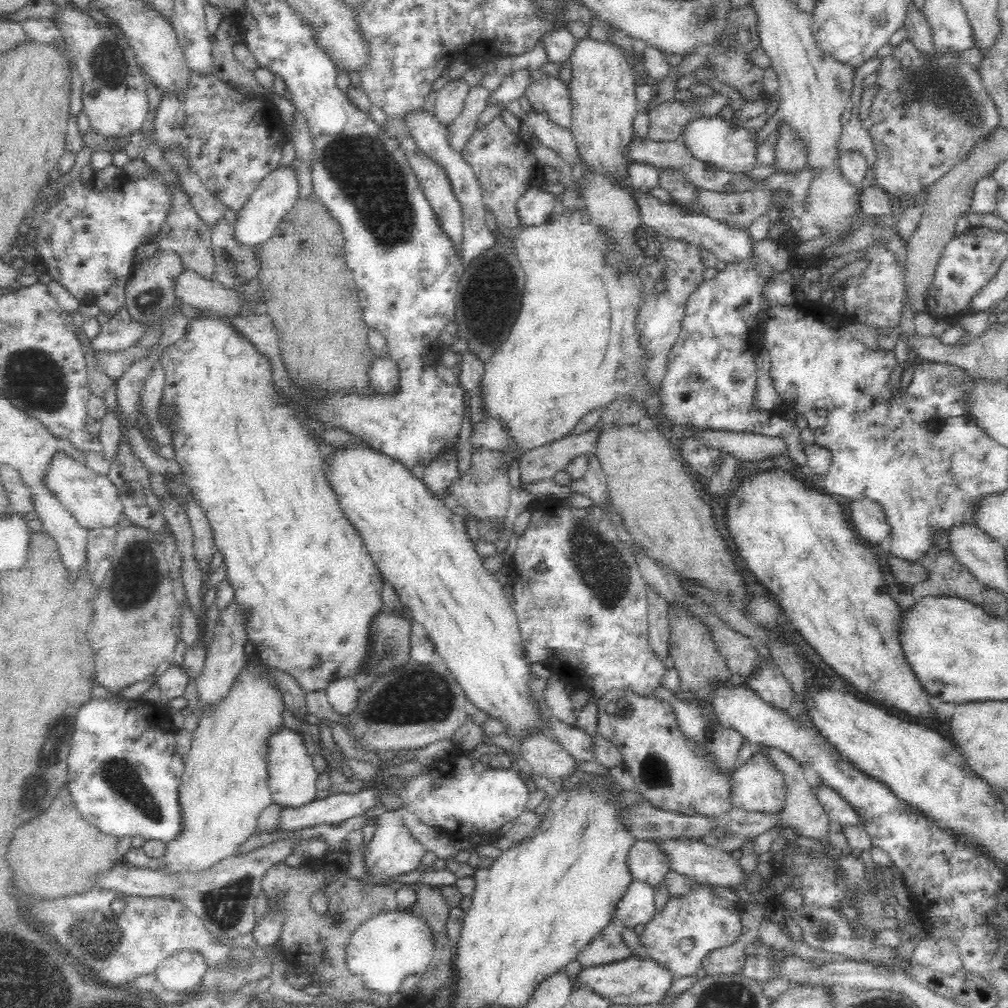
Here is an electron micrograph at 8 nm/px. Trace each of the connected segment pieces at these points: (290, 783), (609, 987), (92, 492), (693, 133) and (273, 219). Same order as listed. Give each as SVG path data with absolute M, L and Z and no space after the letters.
M285 728L285 730L273 737L271 740L271 754L268 759L269 771L269 790L271 791L271 800L281 807L302 808L316 800L316 781L318 772L314 766L314 760L308 755L304 741L294 730Z
M650 956L645 958L632 957L612 961L608 964L584 967L577 977L580 983L590 985L616 1005L652 1007L656 1007L662 1002L675 979L674 971L670 967L656 962L656 959Z
M61 452L56 454L54 462L50 466L50 472L48 472L48 485L60 499L63 508L72 514L80 526L88 530L113 528L120 531L129 524L124 502L118 493L118 486L110 481L108 475L99 475L82 462Z
M719 114L696 115L686 119L678 140L685 144L694 158L727 171L740 172L757 162L753 136L752 131L727 122Z
M278 167L270 172L235 212L236 216L234 216L233 221L234 243L246 247L248 251L253 251L253 253L257 251L257 247L261 247L266 240L274 236L274 230L287 210L290 210L296 197L298 197L297 184L286 167Z

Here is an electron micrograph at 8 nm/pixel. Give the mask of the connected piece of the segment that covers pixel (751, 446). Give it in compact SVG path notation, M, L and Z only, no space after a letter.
M708 430L708 432L702 432L702 435L712 447L726 447L738 457L738 460L740 458L762 460L780 454L780 452L788 452L785 440L781 436L767 437L762 434L718 430L712 430L712 432Z

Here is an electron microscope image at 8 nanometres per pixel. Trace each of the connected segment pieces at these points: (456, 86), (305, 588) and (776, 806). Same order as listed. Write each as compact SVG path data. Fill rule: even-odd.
M462 78L444 86L436 95L433 115L444 126L452 124L464 110L471 86Z
M192 320L188 336L178 340L176 344L166 347L161 356L163 364L167 369L166 388L164 388L164 399L172 397L178 403L180 409L180 429L182 432L174 434L173 448L175 459L184 467L184 474L180 479L192 489L192 493L200 499L205 514L214 529L214 541L216 548L224 551L224 562L226 564L227 579L235 590L235 598L252 607L252 616L248 624L248 635L250 635L251 648L268 659L280 672L290 674L298 681L298 684L308 692L324 692L328 686L336 680L346 678L358 679L362 672L368 671L368 664L374 658L374 642L378 636L376 620L386 614L384 604L384 582L385 579L380 569L375 566L369 551L365 550L362 537L358 529L344 517L344 513L336 500L334 491L326 480L323 473L322 454L318 450L316 441L304 431L302 425L291 414L291 410L281 408L279 402L275 402L273 394L272 375L270 375L269 362L262 356L242 335L234 332L232 328L215 320Z
M754 755L742 767L732 772L730 780L730 792L727 792L727 801L732 808L738 808L758 814L770 814L778 816L785 807L786 790L780 773L762 757Z

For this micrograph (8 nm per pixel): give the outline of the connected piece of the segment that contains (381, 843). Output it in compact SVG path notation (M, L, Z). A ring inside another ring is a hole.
M384 814L382 824L376 827L370 844L363 853L362 883L371 886L385 886L393 883L398 876L417 869L422 864L422 858L427 851L418 839L414 839L411 832L403 824L402 819L395 814Z

